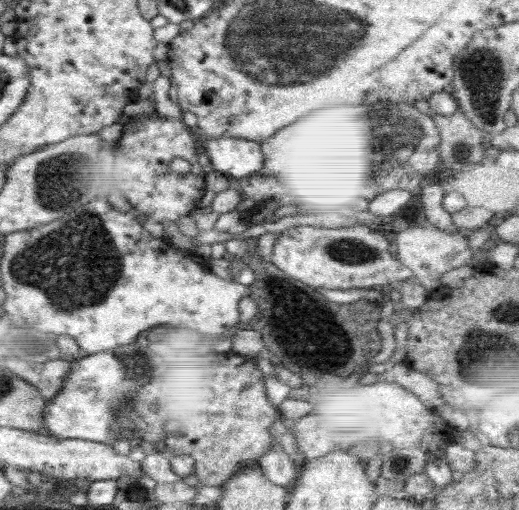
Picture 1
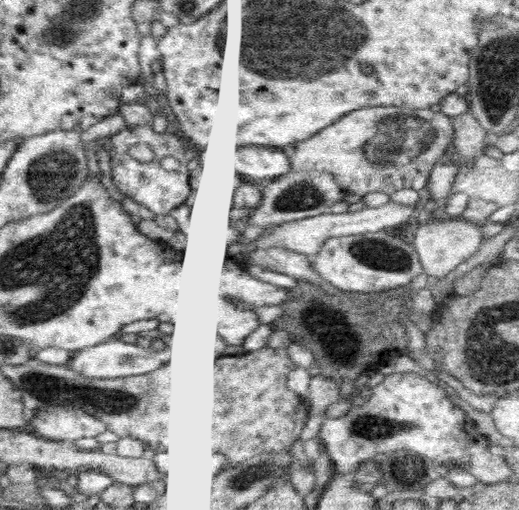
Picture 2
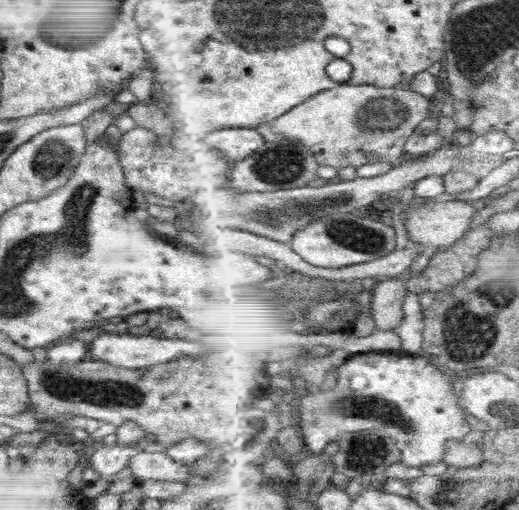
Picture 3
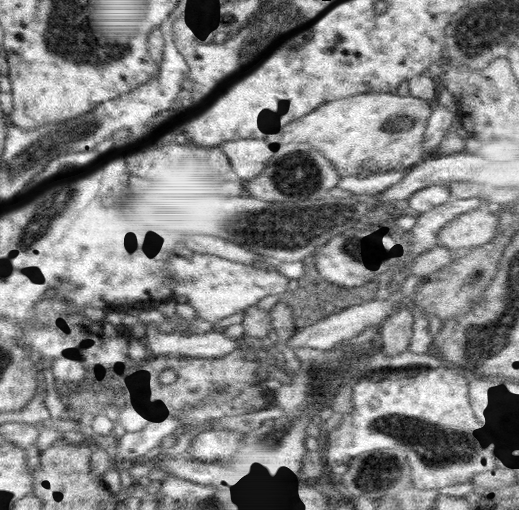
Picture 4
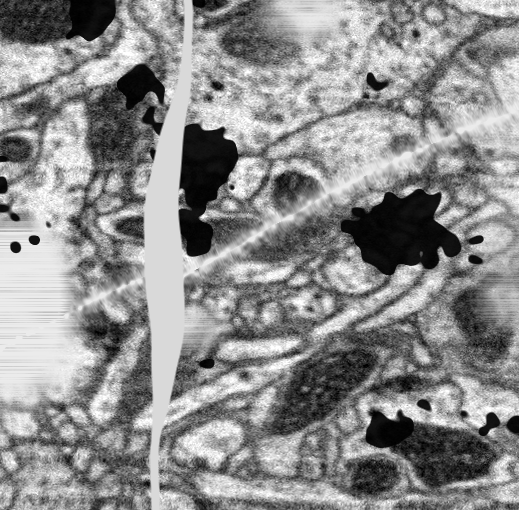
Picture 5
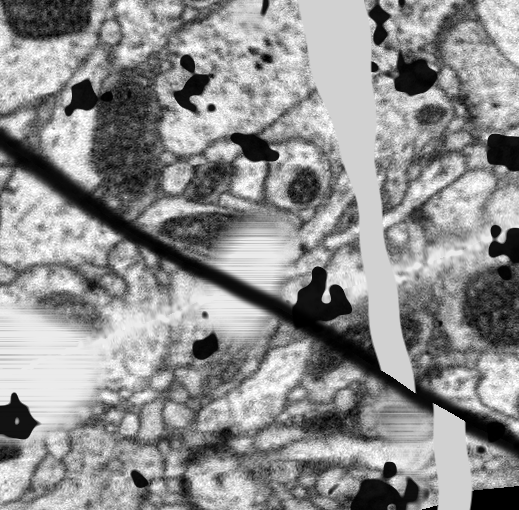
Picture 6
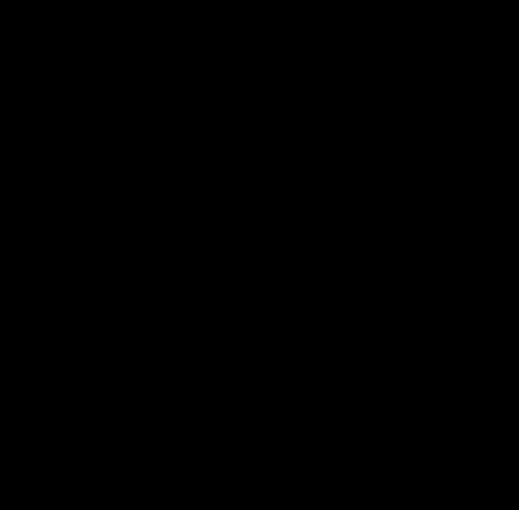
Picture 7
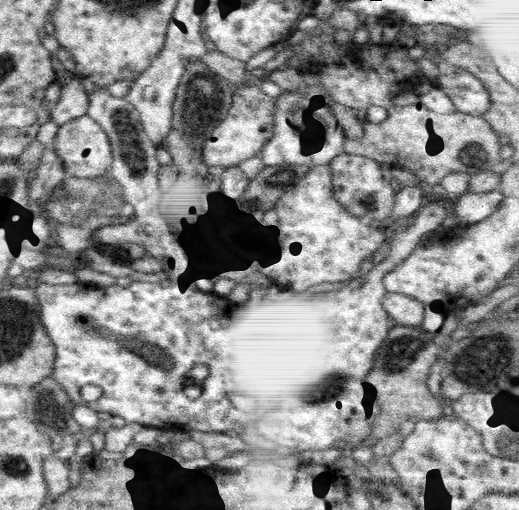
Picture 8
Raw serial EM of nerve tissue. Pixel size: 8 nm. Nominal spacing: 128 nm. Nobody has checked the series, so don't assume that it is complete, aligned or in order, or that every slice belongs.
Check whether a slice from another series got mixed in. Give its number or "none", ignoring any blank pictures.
none

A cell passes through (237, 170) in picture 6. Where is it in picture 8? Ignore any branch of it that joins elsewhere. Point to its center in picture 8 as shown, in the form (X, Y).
(321, 242)

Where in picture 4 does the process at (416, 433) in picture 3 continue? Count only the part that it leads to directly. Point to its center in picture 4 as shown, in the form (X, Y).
(429, 418)

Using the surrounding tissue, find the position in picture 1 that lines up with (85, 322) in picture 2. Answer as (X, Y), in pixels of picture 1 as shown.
(103, 323)

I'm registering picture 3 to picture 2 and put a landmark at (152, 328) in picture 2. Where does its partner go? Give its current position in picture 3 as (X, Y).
(158, 323)

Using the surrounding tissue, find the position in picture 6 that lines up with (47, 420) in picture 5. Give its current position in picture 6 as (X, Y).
(97, 402)

